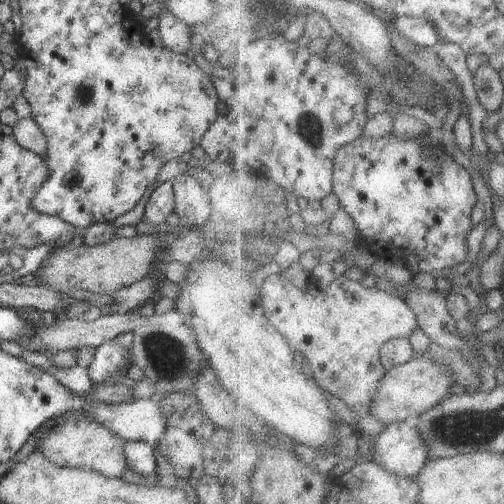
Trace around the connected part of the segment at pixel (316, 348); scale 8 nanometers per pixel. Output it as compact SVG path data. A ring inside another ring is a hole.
M344 275L323 288L314 276L308 288L299 288L286 276L269 276L267 314L311 366L322 388L342 399L359 418L370 415L372 400L389 372L381 348L394 338L412 336L420 326L418 313L402 294L366 287Z

